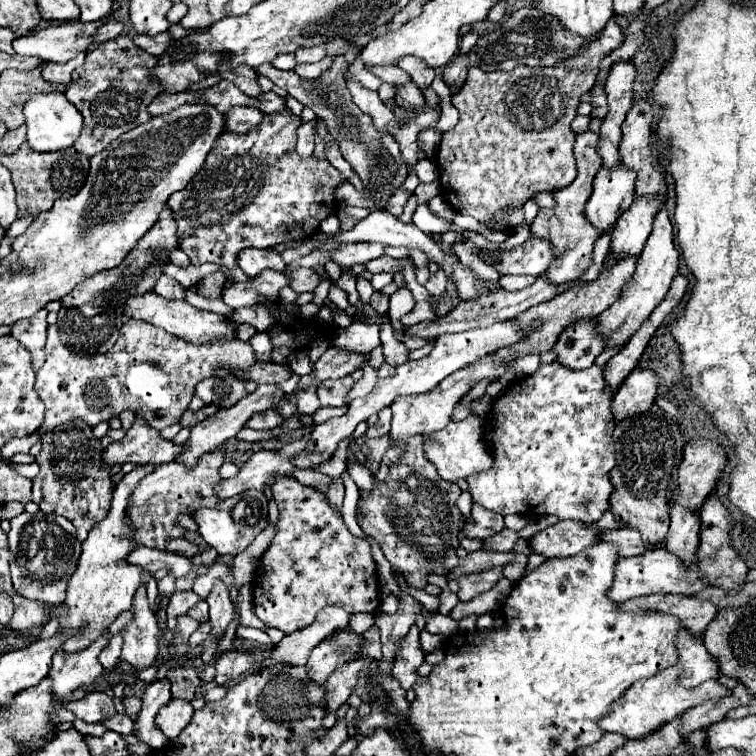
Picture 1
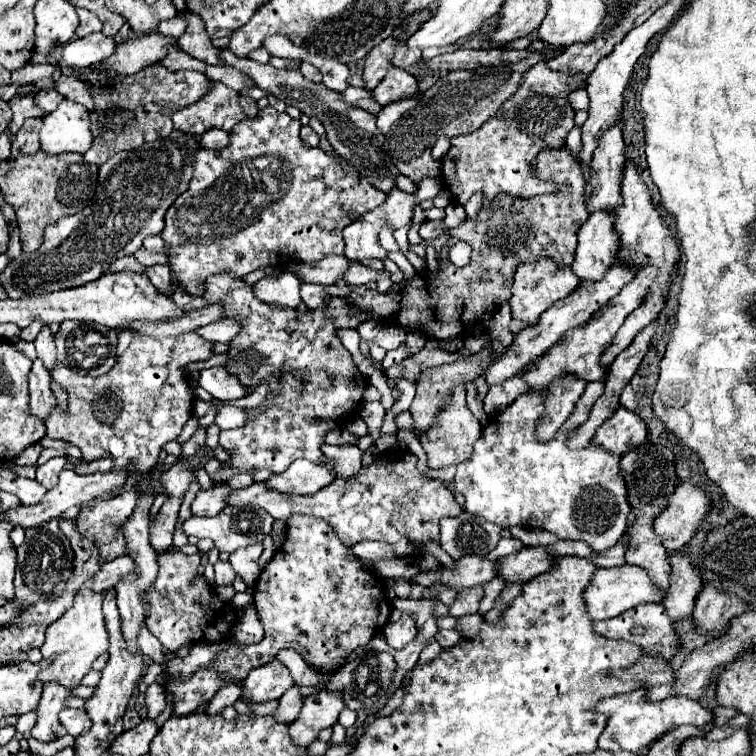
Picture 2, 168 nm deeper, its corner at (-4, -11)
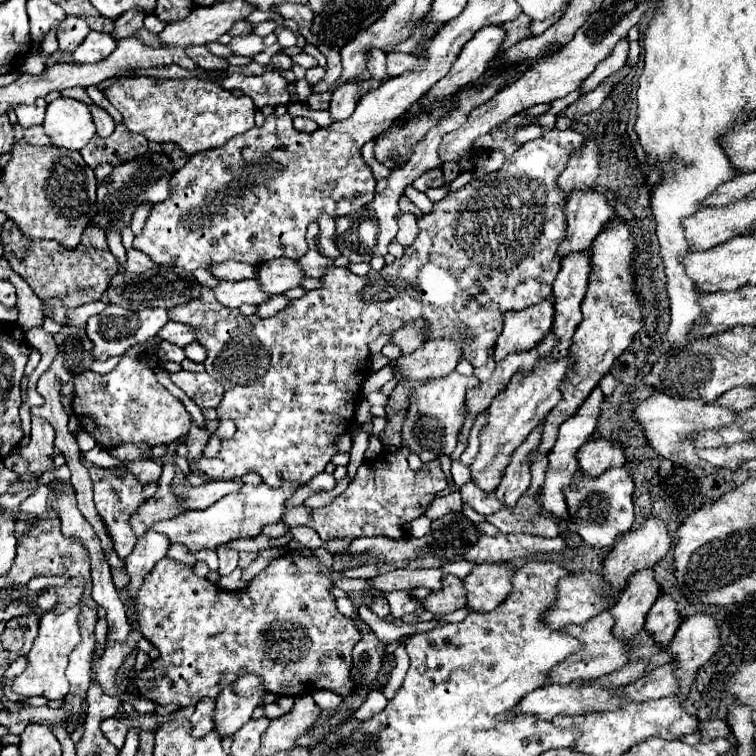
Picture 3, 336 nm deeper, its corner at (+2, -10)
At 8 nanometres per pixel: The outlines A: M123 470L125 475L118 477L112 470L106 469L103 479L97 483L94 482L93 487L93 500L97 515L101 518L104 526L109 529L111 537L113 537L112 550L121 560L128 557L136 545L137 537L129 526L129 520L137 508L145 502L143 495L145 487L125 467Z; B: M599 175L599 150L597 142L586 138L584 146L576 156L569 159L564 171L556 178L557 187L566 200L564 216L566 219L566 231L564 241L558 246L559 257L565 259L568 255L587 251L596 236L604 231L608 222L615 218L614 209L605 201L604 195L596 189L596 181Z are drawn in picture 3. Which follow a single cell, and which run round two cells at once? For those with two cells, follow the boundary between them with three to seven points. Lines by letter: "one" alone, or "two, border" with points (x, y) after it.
A: one
B: two, border (595, 188), (592, 187), (585, 191), (575, 190), (566, 200)

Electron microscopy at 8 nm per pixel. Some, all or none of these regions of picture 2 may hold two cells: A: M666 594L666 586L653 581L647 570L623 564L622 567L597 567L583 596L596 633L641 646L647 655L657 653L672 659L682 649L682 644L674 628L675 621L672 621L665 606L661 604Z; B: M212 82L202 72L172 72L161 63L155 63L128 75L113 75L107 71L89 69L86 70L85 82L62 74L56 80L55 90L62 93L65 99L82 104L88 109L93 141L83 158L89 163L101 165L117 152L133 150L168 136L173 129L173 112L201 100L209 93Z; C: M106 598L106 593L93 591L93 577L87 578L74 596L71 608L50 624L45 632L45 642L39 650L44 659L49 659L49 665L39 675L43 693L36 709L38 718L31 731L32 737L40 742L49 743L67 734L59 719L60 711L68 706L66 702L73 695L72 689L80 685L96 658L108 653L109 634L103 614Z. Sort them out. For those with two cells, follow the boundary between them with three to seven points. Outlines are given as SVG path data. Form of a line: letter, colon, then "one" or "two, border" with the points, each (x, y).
A: two, border (660, 603), (641, 603), (614, 617), (593, 621)
B: two, border (84, 82), (92, 102), (92, 108), (89, 111)
C: two, border (43, 683), (56, 680), (72, 688)

